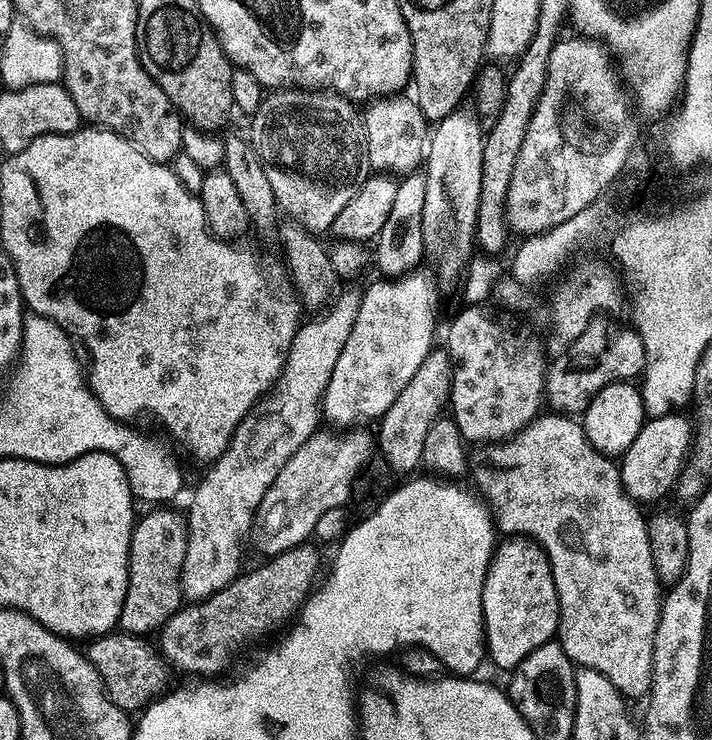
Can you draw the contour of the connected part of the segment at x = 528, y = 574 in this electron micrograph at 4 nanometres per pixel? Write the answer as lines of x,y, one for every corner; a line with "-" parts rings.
527,536
504,538
497,543
482,586
486,656
500,668
511,670
538,646
557,635
560,603
544,549

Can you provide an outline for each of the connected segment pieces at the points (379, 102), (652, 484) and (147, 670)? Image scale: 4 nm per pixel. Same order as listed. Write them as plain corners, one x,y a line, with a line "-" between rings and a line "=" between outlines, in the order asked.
391,94
388,96
381,96
379,98
373,99
371,103
367,105
368,109
363,109
362,119
364,122
364,141
366,142
366,146
368,147
368,162
369,165
377,173
384,174
407,174
410,172
417,171
425,163
426,160
426,145
430,139
430,124
429,121
424,119
424,115
422,114
422,110
416,105
415,99
411,95
404,96
408,94
=
680,412
645,419
638,438
624,451
618,467
624,489
637,502
660,500
668,491
677,487
681,471
689,459
694,444
694,424
=
113,630
106,636
97,636
86,648
88,660
98,670
104,693
122,711
129,714
139,713
148,707
157,696
169,687
169,665
155,647
147,644
147,639
133,636
130,632

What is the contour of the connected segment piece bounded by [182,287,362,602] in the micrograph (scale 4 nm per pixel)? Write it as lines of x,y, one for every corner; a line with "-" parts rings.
359,287
337,291
327,307
313,315
316,316
313,320
305,319
301,323
294,342
290,342
290,354
280,383
263,405
264,413
257,420
249,419
236,428
228,449
201,478
192,496
192,505
186,508
188,546
182,586
189,601
205,600
241,575
240,543
251,533
252,519
262,498
266,498
266,490
270,490
274,478
278,478
278,470
290,462
298,446
317,435
316,423
322,420
324,391
330,374
334,374
342,346
346,346
346,338
354,330
361,295

